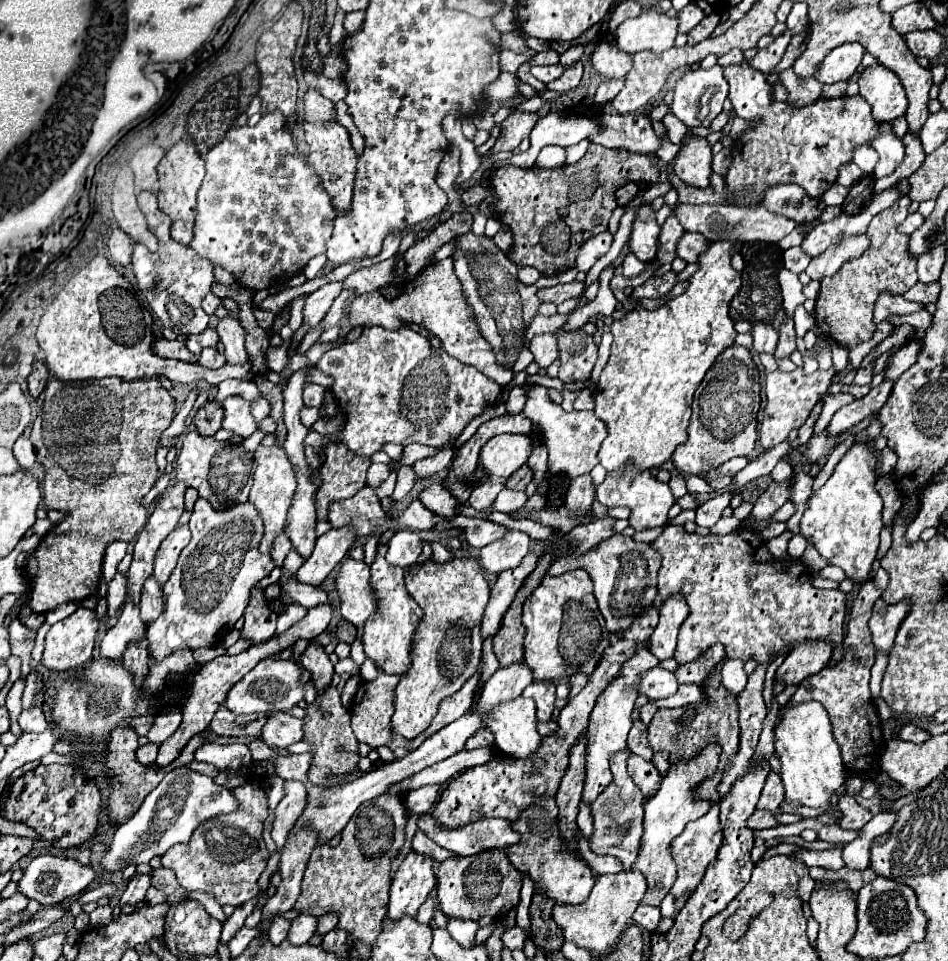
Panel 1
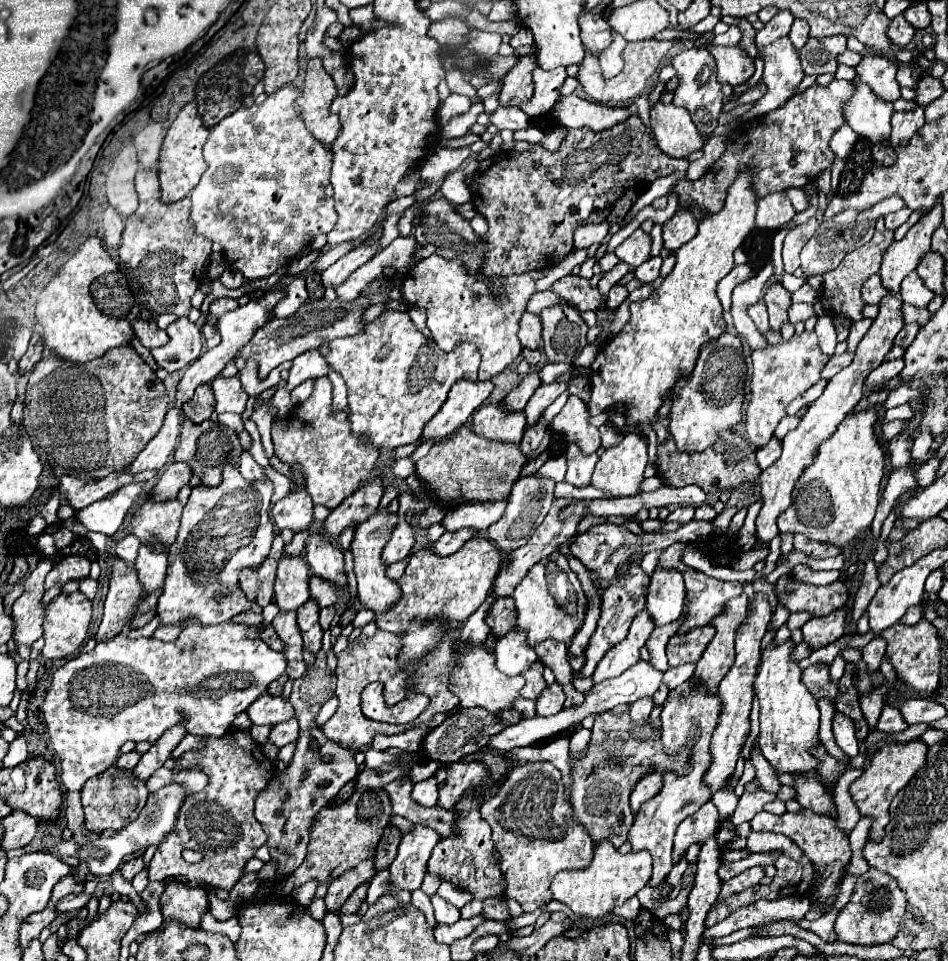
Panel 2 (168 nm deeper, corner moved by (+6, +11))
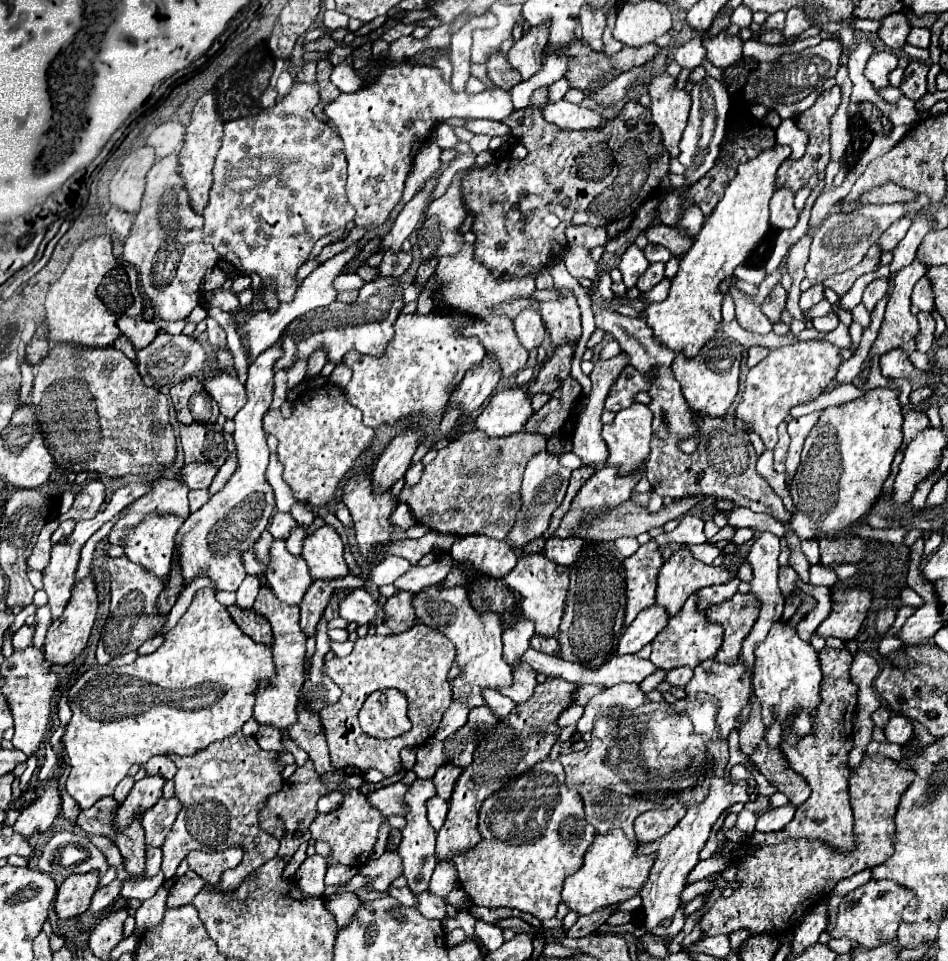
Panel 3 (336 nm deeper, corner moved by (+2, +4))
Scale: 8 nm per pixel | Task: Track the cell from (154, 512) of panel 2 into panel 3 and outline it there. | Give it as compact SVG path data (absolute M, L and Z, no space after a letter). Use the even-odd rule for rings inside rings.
M156 478L150 492L132 502L112 526L112 532L108 536L110 544L118 544L120 536L124 536L124 532L132 528L132 524L138 524L148 512L176 514L188 518L188 486L172 478Z

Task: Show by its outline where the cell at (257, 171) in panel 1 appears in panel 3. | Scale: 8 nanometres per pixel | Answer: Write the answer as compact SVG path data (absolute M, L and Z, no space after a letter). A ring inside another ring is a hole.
M296 84L276 106L228 122L214 166L210 202L204 210L204 242L212 244L220 256L222 252L234 252L242 262L244 274L256 272L262 280L276 280L280 302L294 298L300 286L296 272L308 260L314 244L322 236L344 228L356 214L346 196L344 142L328 122L314 116L312 110L318 102L316 86Z

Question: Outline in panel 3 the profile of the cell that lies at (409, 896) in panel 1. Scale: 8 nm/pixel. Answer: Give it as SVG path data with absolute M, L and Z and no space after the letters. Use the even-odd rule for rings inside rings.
M426 778L426 780L416 780L408 786L408 792L404 796L404 802L408 806L408 812L406 812L406 826L402 830L402 842L398 846L398 854L402 856L404 860L404 876L408 878L408 888L416 894L416 892L424 892L424 888L428 888L430 884L430 876L434 872L434 866L436 866L436 856L434 856L434 848L436 848L436 832L432 830L432 826L428 824L428 818L426 818L426 802L436 796L436 790L434 790L434 782L432 778Z

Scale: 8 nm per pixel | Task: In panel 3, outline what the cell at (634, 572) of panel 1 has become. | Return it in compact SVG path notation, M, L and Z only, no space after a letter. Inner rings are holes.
M548 538L544 544L542 554L562 566L572 566L572 560L576 560L576 556L580 554L580 548L584 548L588 542L582 538Z

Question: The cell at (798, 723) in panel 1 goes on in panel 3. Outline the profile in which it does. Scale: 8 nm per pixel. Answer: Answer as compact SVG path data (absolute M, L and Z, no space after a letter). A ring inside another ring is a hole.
M776 622L766 640L760 642L754 650L756 654L756 664L754 664L754 676L752 676L752 684L754 684L754 696L762 702L762 718L764 724L772 724L772 712L778 714L778 722L788 728L788 718L790 714L796 712L796 708L800 708L800 714L790 722L790 730L794 730L796 734L804 736L812 730L812 716L810 712L816 708L818 704L818 696L820 696L820 680L822 680L822 672L820 672L820 660L816 650L812 648L810 642L802 640L796 634L796 628L790 626L788 622Z

